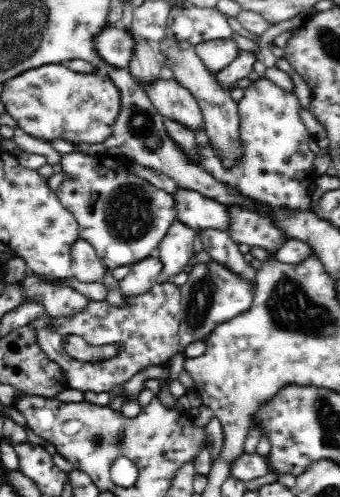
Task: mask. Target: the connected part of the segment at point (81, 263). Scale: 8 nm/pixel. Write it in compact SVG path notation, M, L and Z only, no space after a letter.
M81 238L71 248L71 270L73 276L85 284L102 282L109 269L100 261L96 250Z

